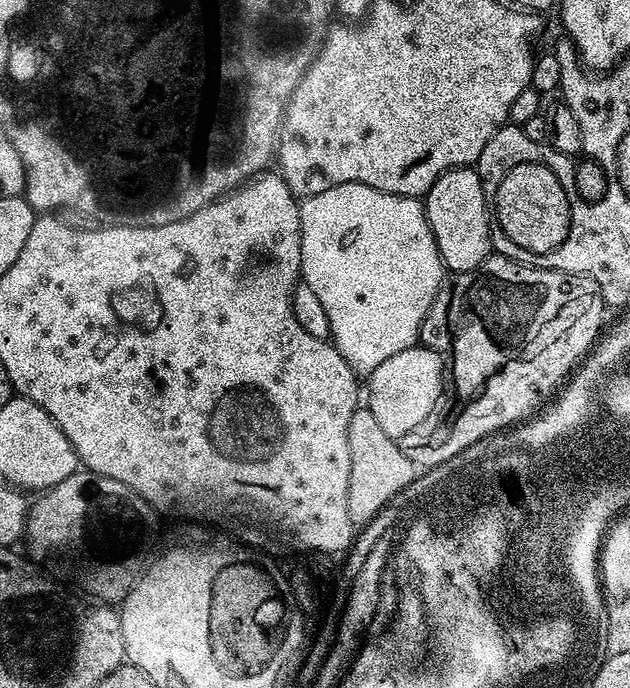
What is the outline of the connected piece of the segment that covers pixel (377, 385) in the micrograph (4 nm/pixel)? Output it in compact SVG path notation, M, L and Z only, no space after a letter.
M417 346L386 358L367 377L366 407L374 414L374 419L382 425L382 431L390 438L399 441L401 436L416 432L419 424L431 414L444 392L446 384L446 360L434 348Z

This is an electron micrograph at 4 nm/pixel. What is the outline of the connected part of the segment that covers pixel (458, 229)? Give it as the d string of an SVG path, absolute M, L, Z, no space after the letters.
M475 167L452 168L449 172L442 173L434 182L434 186L430 186L422 203L428 219L428 229L434 234L434 242L438 246L437 254L442 258L445 269L449 273L474 270L487 256L493 255L492 235L488 221L490 206L484 197L484 187Z

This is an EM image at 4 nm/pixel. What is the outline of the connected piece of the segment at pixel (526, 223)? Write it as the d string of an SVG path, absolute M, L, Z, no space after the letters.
M537 163L514 166L502 178L492 208L500 215L501 223L514 241L528 249L543 251L551 249L553 244L561 240L569 218L569 202L563 193L561 182L559 176Z

